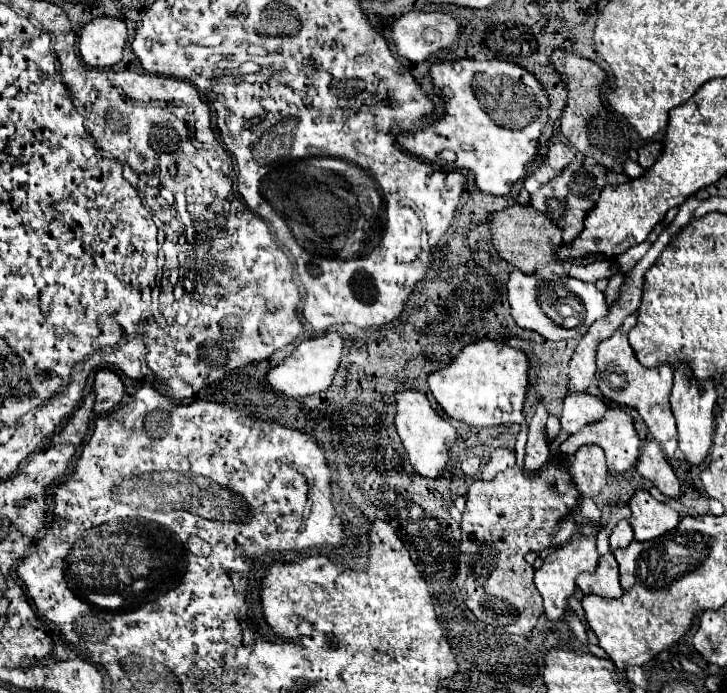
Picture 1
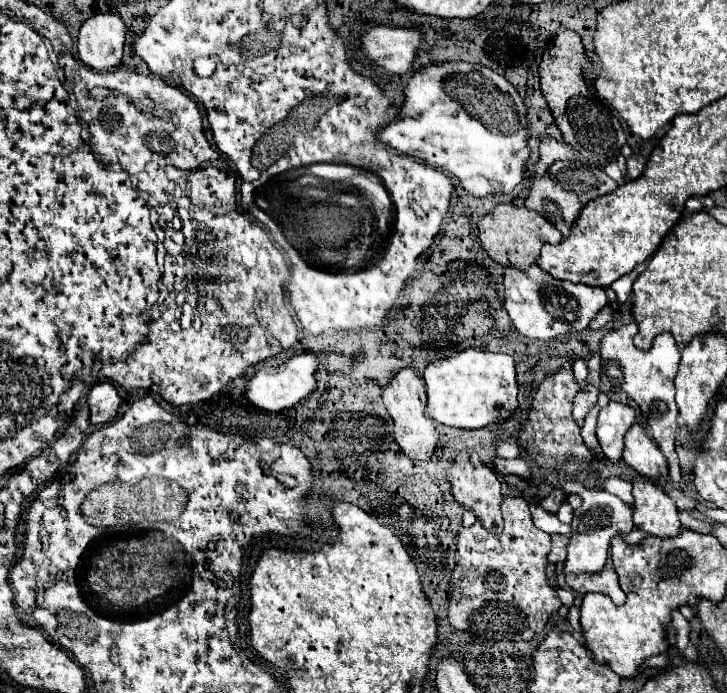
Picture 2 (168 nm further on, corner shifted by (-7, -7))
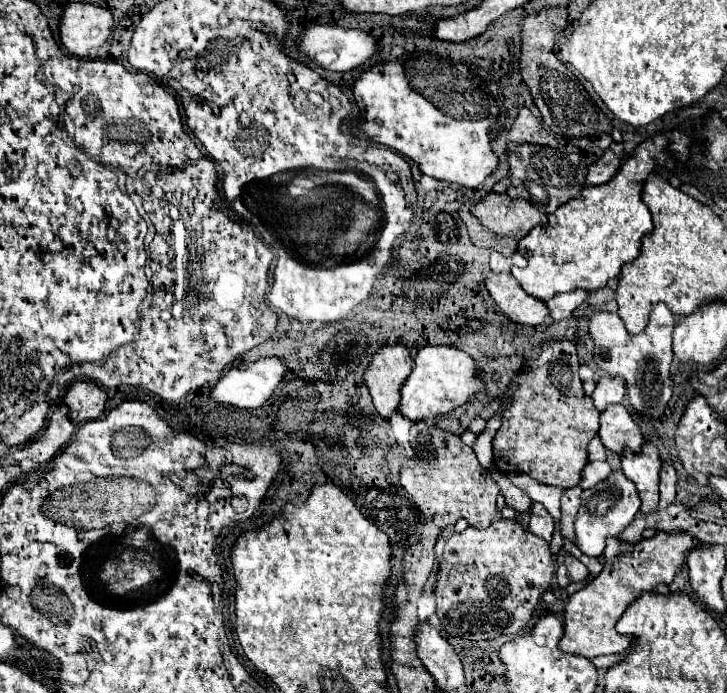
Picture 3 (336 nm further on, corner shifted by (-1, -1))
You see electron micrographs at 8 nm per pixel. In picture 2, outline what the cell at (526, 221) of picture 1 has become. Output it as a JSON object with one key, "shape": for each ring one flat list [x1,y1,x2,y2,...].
{"shape":[[500,203,494,211,480,217,478,231,482,247,496,263,504,267,516,267,520,271,526,271,530,265,536,263,542,245,558,245,562,241,560,231,556,231,540,213,526,207,516,207,512,203]]}

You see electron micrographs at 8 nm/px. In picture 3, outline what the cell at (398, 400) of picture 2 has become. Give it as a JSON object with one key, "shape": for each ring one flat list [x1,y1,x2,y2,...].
{"shape":[[386,343,374,355,364,373,364,383,372,395,374,407,382,417,390,417,398,407,398,391,410,375,412,357,404,343]]}

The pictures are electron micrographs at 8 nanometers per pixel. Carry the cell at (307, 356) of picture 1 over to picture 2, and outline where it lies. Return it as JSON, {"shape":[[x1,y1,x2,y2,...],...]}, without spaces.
{"shape":[[300,353,300,355,288,359,286,363,278,365,278,367,266,367,250,379,250,383,246,387,246,399,264,411,290,409,300,399,308,397,310,393,314,393,318,389,318,381,316,381,318,365,320,365,320,359,316,353]]}

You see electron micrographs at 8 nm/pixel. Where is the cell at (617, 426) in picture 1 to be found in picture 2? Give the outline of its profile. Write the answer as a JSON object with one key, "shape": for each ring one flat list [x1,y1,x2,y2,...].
{"shape":[[610,401,610,405,598,413,596,435,598,435,598,441,610,461,616,463,622,459,624,437,634,423,636,423,634,409,622,405,622,403]]}

